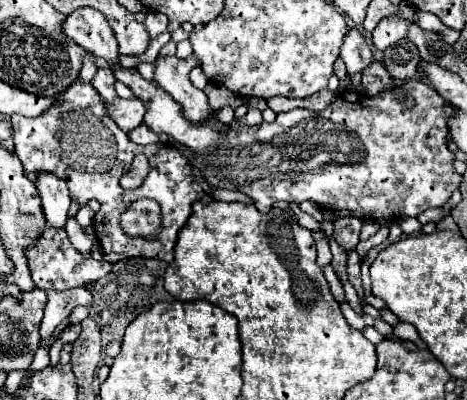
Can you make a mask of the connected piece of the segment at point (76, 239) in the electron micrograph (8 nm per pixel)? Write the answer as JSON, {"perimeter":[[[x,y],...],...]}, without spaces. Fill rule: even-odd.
{"perimeter":[[[76,202],[70,206],[70,220],[68,220],[68,224],[64,226],[64,230],[68,232],[68,238],[70,238],[72,246],[74,246],[84,258],[90,258],[90,256],[92,256],[92,244],[96,242],[96,236],[88,236],[88,234],[84,234],[82,226],[74,220],[78,208],[80,208],[80,206],[78,206]]]}

